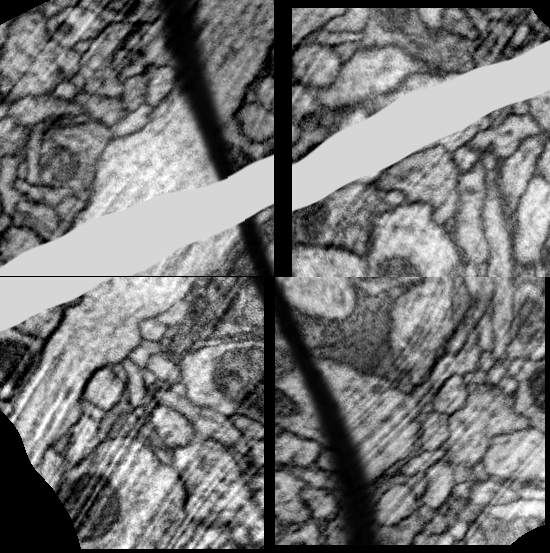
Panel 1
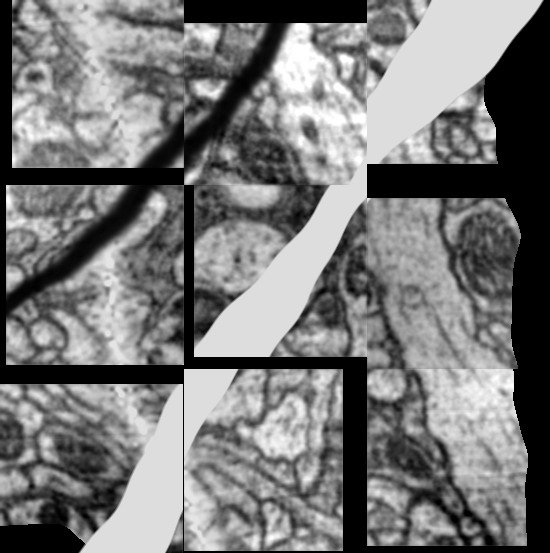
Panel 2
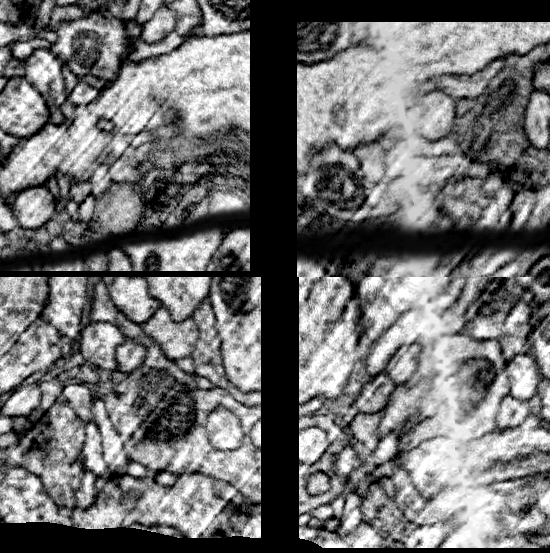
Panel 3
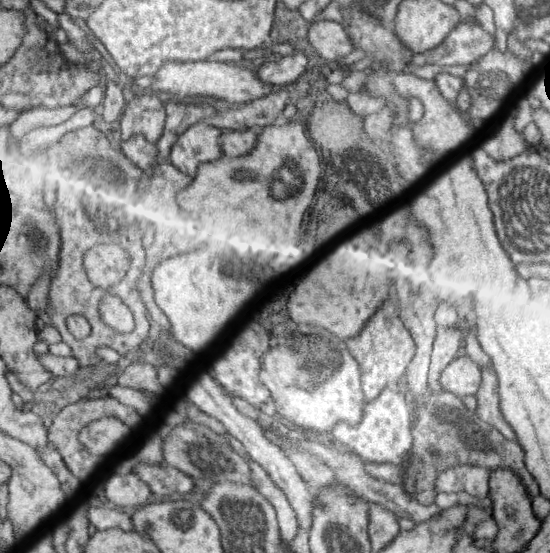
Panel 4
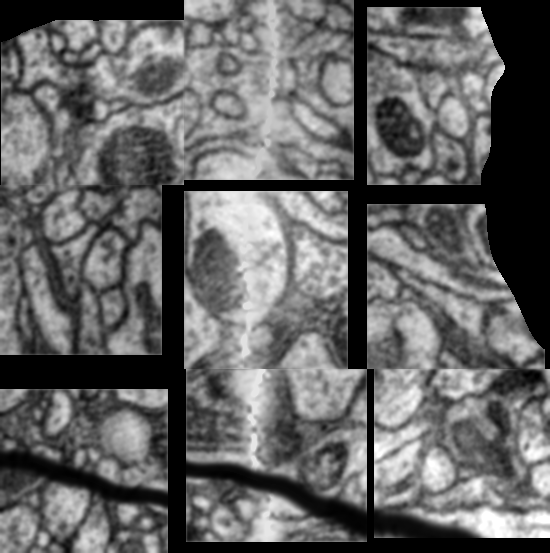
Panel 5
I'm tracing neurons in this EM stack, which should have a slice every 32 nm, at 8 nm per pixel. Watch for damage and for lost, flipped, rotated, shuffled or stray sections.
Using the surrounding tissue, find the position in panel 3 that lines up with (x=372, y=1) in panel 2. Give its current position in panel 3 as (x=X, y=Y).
(x=62, y=63)

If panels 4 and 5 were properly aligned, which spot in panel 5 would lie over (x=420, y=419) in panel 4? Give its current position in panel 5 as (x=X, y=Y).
(x=465, y=410)

